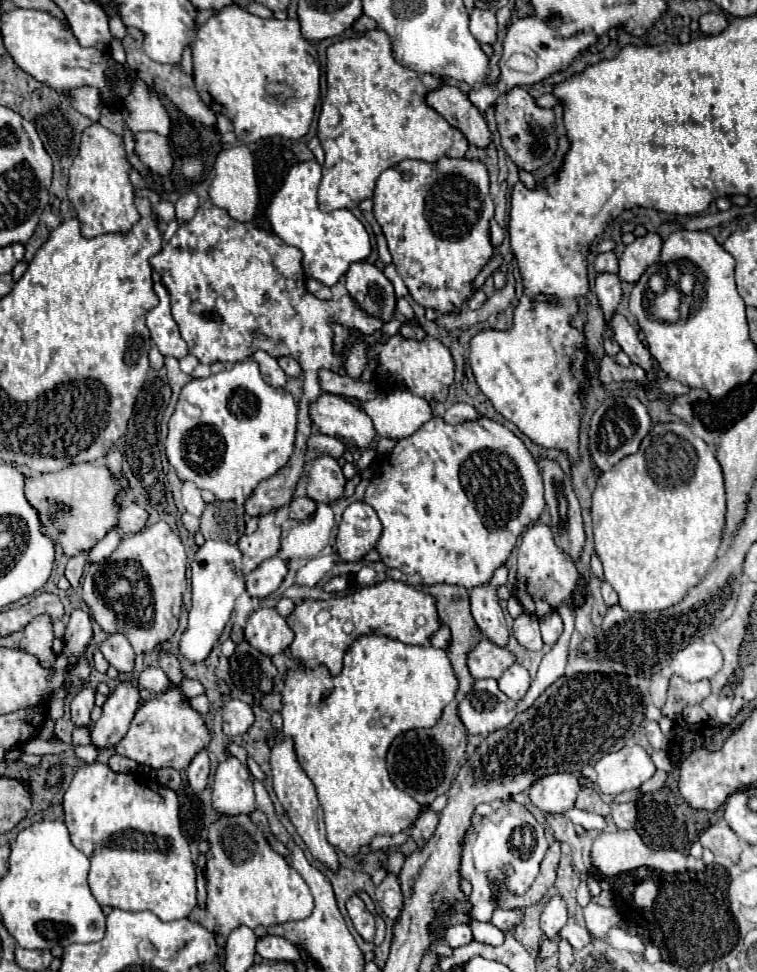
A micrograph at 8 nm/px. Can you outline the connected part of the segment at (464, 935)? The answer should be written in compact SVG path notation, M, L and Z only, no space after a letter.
M461 924L461 926L451 926L445 930L445 936L439 938L439 942L451 946L451 948L459 948L459 946L465 946L473 940L471 936L471 926L469 924Z

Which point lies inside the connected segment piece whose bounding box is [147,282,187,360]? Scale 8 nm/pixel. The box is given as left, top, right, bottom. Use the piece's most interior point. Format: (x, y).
(164, 332)

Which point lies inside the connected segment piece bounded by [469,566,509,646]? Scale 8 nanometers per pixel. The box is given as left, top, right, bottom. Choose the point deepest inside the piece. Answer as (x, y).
(485, 608)

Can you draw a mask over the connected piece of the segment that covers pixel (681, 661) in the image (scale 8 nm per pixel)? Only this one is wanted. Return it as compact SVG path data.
M695 640L675 654L671 670L687 682L699 682L703 678L713 678L721 670L721 664L723 656L715 644Z

